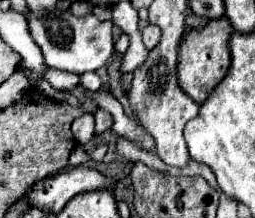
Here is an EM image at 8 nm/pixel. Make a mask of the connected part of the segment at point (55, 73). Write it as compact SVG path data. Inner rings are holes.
M48 70L46 72L46 80L50 80L50 84L58 90L70 90L78 84L78 76L68 74L68 72L60 72L60 70Z

